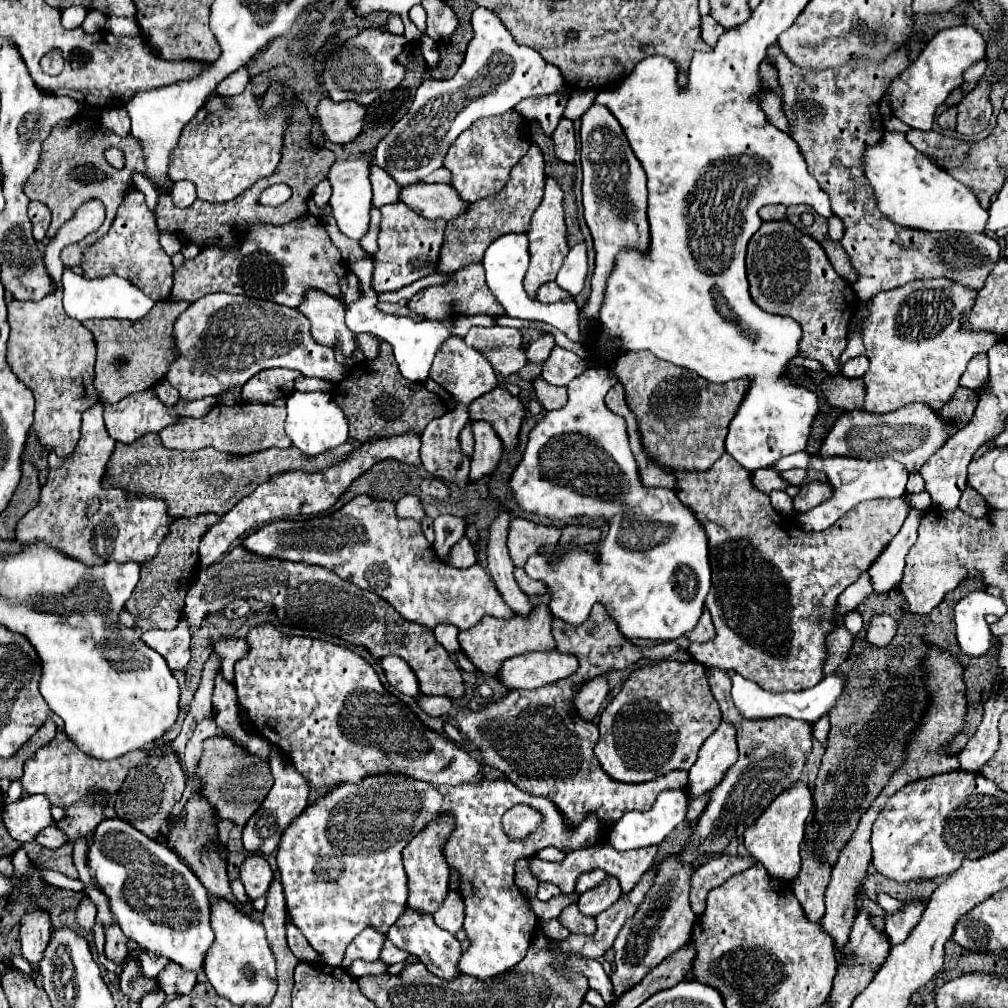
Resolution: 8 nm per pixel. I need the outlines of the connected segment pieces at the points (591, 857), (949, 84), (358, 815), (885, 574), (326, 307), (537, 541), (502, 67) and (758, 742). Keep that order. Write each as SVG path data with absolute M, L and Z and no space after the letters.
M596 844L596 846L590 846L586 850L578 850L578 852L568 852L566 854L566 860L560 862L560 864L554 864L554 862L546 862L546 860L540 860L538 856L532 856L528 858L528 866L530 866L530 872L538 878L538 880L544 880L544 882L552 882L556 884L562 892L574 892L574 882L580 874L584 874L586 870L594 870L594 868L602 868L606 870L608 874L616 876L620 880L620 886L622 892L630 892L634 888L634 884L640 880L640 876L652 866L652 862L656 860L658 856L658 846L650 846L650 848L642 848L642 850L628 850L628 852L618 852L614 850L610 844Z
M952 26L950 30L940 30L926 44L926 48L918 56L918 60L912 66L908 66L890 84L888 92L890 92L890 106L892 106L894 116L898 116L910 128L930 130L936 108L946 102L950 92L954 92L958 86L962 86L964 70L968 66L972 66L976 60L984 58L984 52L986 52L984 38L972 26Z
M382 774L382 776L372 776L372 778L364 778L358 784L342 784L340 788L336 788L330 794L324 794L322 798L318 798L312 806L308 806L282 834L280 840L280 850L278 850L278 870L280 876L284 876L284 896L286 896L286 908L294 920L294 924L302 930L302 934L306 936L306 940L310 942L310 946L322 954L322 958L330 964L330 966L340 966L348 944L354 940L354 936L358 936L366 926L376 926L382 932L386 932L402 914L402 910L406 907L408 897L407 875L402 868L402 848L408 844L408 840L412 840L432 818L434 818L434 804L430 804L428 798L428 790L430 784L420 782L420 780L412 780L412 778L404 778L400 774Z
M912 508L906 522L900 528L900 532L886 546L886 550L878 556L878 560L870 566L872 586L874 586L876 594L888 594L894 588L898 588L898 582L902 580L902 574L904 574L904 558L906 558L910 546L916 542L918 522L924 516L926 516L926 510Z
M306 290L298 312L310 320L312 338L324 346L340 346L350 366L350 354L356 348L356 342L354 332L346 330L344 304L322 290Z
M514 518L510 522L510 534L508 534L508 552L514 562L514 566L522 568L530 554L550 554L552 546L558 544L560 530L544 524L536 524L526 518Z
M482 6L472 12L474 38L466 48L466 58L458 72L448 80L428 78L414 96L414 102L378 144L378 166L398 178L398 184L412 186L438 170L444 156L460 132L470 128L478 118L496 116L512 110L528 96L544 96L567 92L570 87L560 70L528 48L514 42L502 20Z
M708 668L708 682L714 698L720 704L726 722L732 722L738 730L738 750L740 756L736 764L724 774L722 782L714 788L712 798L700 816L692 836L686 846L678 852L678 860L690 866L698 866L702 858L724 852L726 846L744 834L762 816L762 810L770 806L772 798L778 798L782 790L794 786L800 780L802 768L812 754L812 724L806 720L794 720L788 716L766 718L766 720L746 720L740 716L738 708L730 698L730 676L720 668Z

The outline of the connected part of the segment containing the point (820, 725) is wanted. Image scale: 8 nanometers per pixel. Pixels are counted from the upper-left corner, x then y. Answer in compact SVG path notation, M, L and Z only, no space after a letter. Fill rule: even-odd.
M822 716L822 718L814 724L814 740L818 740L818 742L824 746L824 744L826 744L826 738L828 738L828 730L830 730L828 716Z

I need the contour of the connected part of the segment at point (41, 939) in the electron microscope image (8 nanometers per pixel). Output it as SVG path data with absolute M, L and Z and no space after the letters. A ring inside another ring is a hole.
M30 912L22 918L20 928L20 940L22 940L22 956L34 966L32 978L38 978L38 962L42 960L42 954L46 952L46 946L50 942L50 920L44 912Z

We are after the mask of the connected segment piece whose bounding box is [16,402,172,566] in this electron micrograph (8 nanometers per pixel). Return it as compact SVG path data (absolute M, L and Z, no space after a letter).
M96 402L94 406L90 406L90 410L86 410L82 414L82 438L70 460L58 458L56 454L48 456L48 482L42 486L38 506L34 506L18 522L16 540L22 546L44 542L46 546L56 548L58 552L62 552L86 566L96 566L96 564L106 564L106 562L130 562L130 560L136 560L142 564L144 560L152 558L154 552L158 552L158 544L166 536L166 530L168 530L172 518L166 514L166 504L156 496L134 496L134 494L126 494L118 488L112 488L112 490L100 488L100 480L104 476L106 462L108 462L110 454L114 452L114 444L116 444L116 442L112 442L112 438L108 436L106 428L104 428L102 410L104 410L102 402Z

